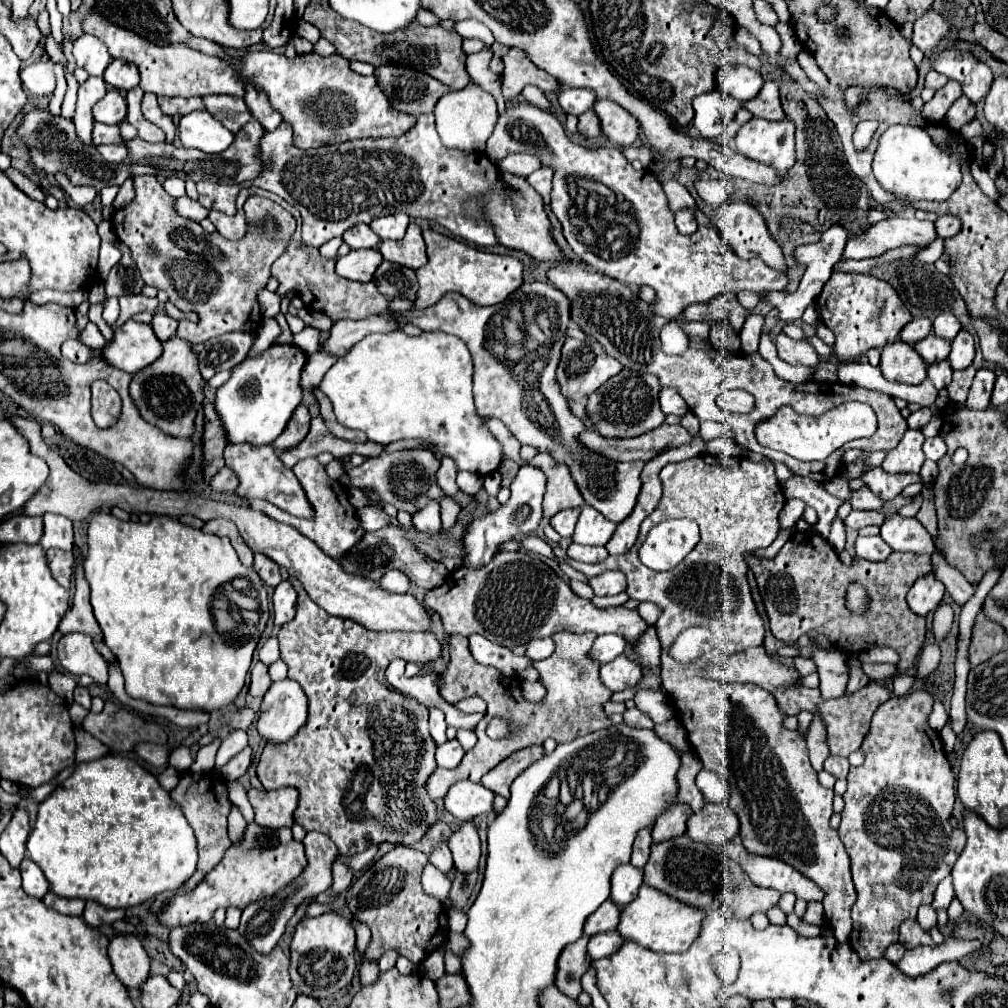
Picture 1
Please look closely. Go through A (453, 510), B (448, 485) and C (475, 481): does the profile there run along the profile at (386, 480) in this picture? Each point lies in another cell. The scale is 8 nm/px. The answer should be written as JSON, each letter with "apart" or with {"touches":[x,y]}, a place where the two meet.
{"A":{"touches":[453,500]},"B":{"touches":[439,484]},"C":{"touches":[466,492]}}

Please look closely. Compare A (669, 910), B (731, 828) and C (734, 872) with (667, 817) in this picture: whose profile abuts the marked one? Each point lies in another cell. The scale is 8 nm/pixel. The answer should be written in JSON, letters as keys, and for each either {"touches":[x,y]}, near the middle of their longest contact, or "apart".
{"A":"apart","B":{"touches":[686,824]},"C":{"touches":[669,839]}}

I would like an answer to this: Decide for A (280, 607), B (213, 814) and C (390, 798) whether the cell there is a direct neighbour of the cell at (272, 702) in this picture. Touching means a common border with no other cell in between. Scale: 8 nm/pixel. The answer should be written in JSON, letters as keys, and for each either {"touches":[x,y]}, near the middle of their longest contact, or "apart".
{"A":"apart","B":"apart","C":{"touches":[307,711]}}

